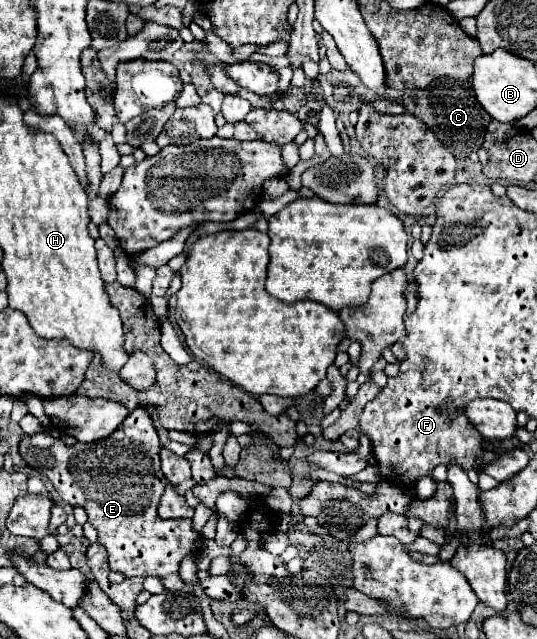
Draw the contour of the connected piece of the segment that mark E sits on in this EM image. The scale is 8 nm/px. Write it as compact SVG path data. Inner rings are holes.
M142 405L136 407L110 437L94 441L94 443L76 443L68 447L56 437L52 437L50 433L40 431L34 435L22 435L20 445L18 445L20 457L26 461L26 465L46 475L64 503L86 509L88 523L98 529L98 541L108 551L112 571L120 571L126 577L156 575L164 581L166 589L182 591L184 581L178 575L180 561L188 553L194 553L194 551L200 553L202 537L192 531L192 519L166 519L164 521L156 515L156 507L164 493L164 475L160 471L160 449L162 445L158 439L158 431L152 423L148 409Z

